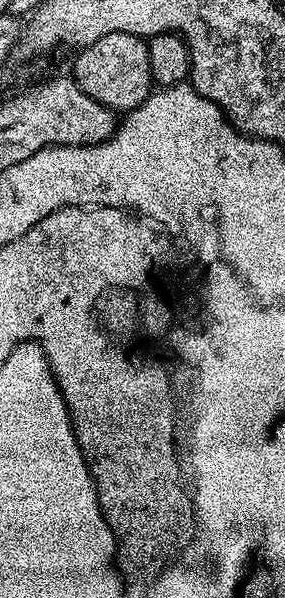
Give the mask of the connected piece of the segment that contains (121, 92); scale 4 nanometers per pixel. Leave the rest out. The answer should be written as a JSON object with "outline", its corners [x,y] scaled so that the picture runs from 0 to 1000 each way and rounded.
{"outline":[[[393,54],[379,60],[351,60],[316,77],[291,77],[270,85],[274,99],[260,104],[253,129],[274,139],[274,145],[323,167],[365,174],[382,184],[404,187],[453,187],[474,184],[533,154],[533,132],[519,114],[519,80],[512,70],[488,59],[439,57],[435,54]]]}

